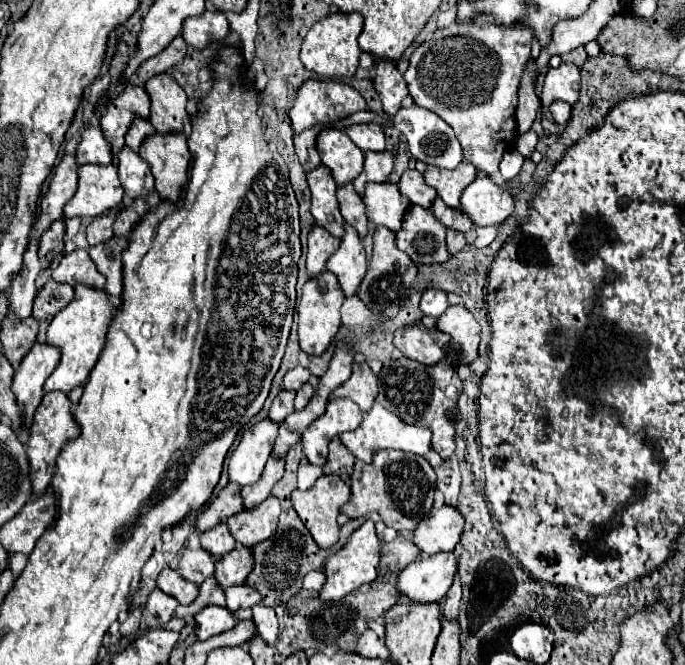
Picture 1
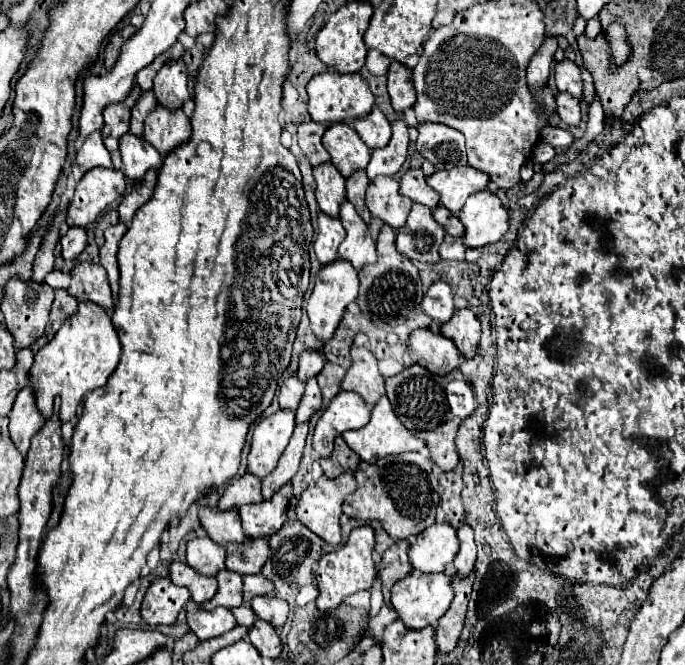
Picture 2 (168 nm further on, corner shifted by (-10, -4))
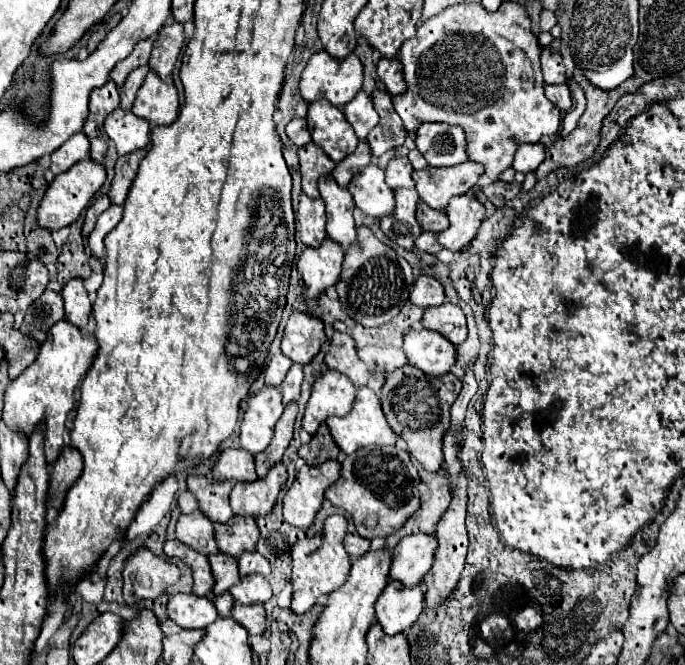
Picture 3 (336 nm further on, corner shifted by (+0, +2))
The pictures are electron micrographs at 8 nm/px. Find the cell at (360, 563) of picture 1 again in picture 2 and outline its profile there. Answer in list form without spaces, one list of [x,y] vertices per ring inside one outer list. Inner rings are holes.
[[[361,525],[351,531],[351,535],[343,547],[339,547],[337,551],[331,551],[319,559],[317,569],[315,569],[315,581],[319,587],[319,597],[317,597],[319,611],[335,609],[343,601],[343,597],[353,595],[363,589],[371,589],[373,579],[375,579],[375,565],[371,559],[373,545],[375,545],[373,529],[369,525]]]

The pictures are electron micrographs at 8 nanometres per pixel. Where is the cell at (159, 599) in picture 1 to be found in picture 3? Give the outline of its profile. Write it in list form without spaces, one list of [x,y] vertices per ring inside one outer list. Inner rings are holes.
[[[139,549],[125,563],[123,571],[123,597],[127,605],[137,605],[143,599],[157,599],[167,587],[179,579],[179,567],[171,561],[163,561],[149,549]]]

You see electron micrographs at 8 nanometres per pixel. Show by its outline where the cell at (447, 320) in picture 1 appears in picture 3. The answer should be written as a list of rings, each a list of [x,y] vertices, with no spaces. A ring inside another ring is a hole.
[[[443,303],[439,307],[425,309],[423,327],[441,333],[453,345],[461,345],[467,339],[465,313],[459,305],[453,305],[453,303]]]

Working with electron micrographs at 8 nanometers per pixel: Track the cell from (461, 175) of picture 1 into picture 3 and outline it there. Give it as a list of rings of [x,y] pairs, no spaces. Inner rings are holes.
[[[465,161],[461,165],[445,167],[445,169],[419,169],[413,171],[413,181],[417,183],[417,193],[421,201],[429,207],[443,211],[451,197],[467,193],[475,187],[479,175],[483,173],[483,165],[477,161]]]

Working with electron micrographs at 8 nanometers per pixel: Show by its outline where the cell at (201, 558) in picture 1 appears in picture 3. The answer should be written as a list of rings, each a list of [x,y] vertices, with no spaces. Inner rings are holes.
[[[201,511],[179,517],[177,541],[181,541],[183,545],[187,545],[193,551],[207,555],[207,557],[219,551],[215,537],[213,537],[213,523]]]

